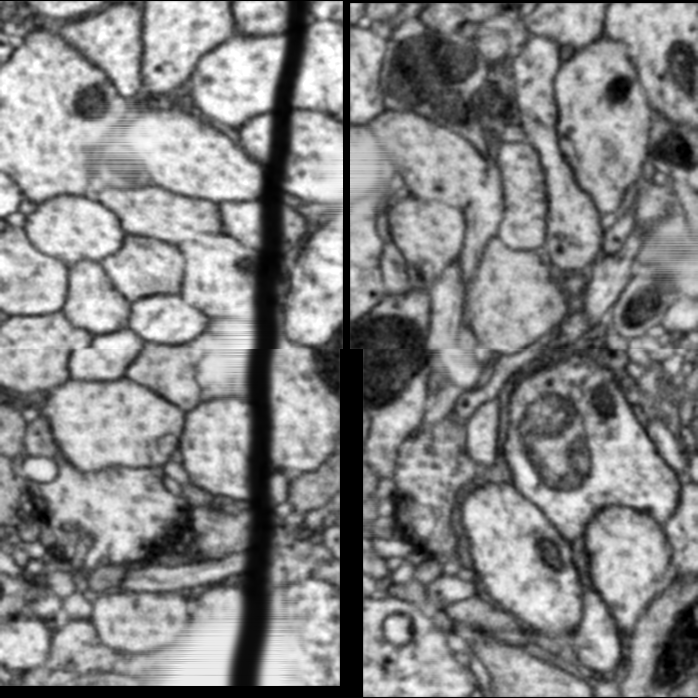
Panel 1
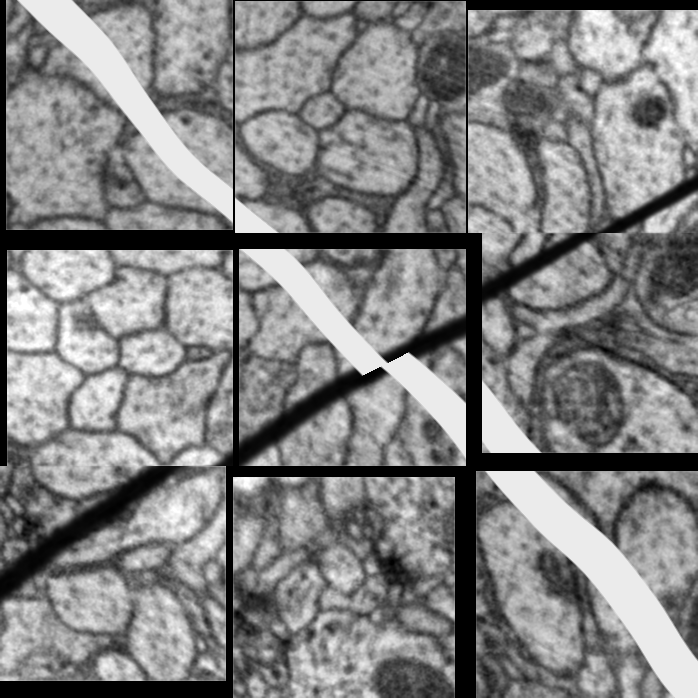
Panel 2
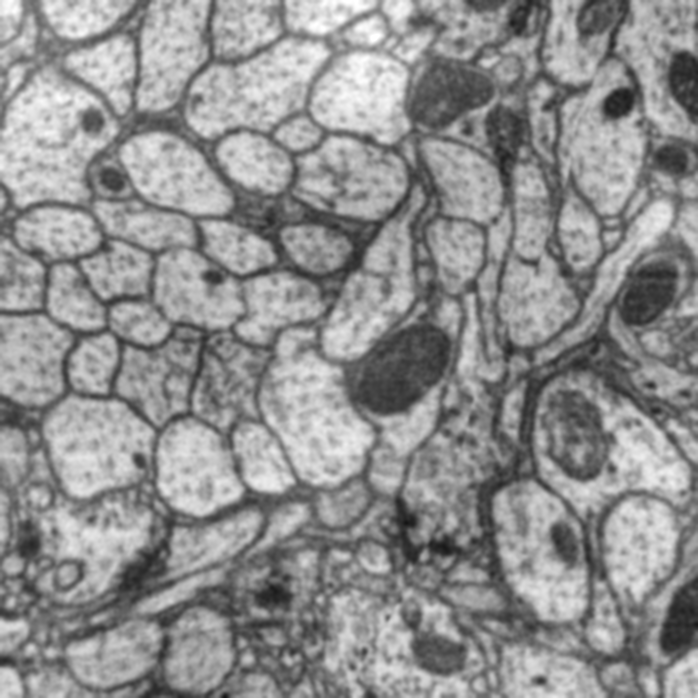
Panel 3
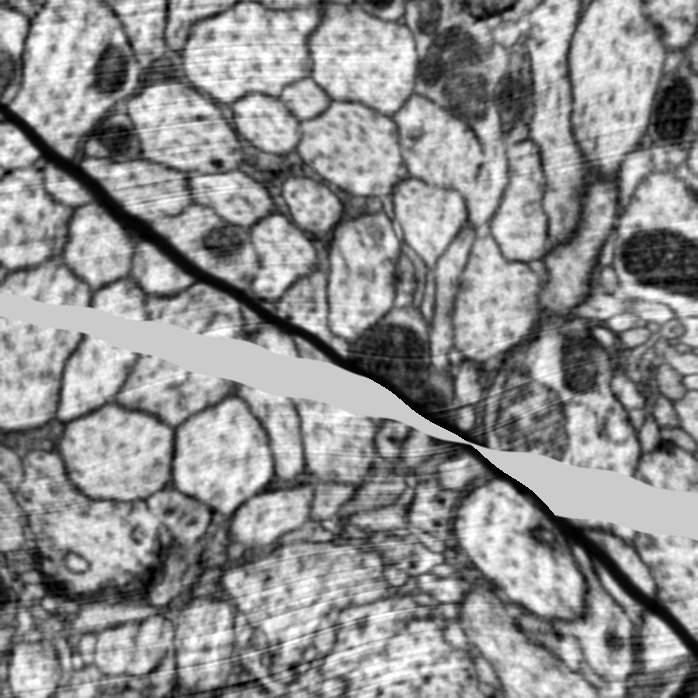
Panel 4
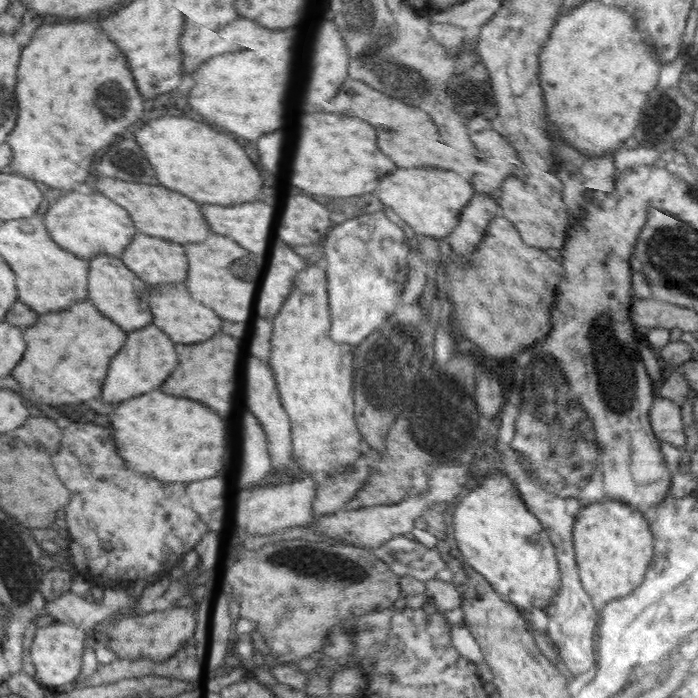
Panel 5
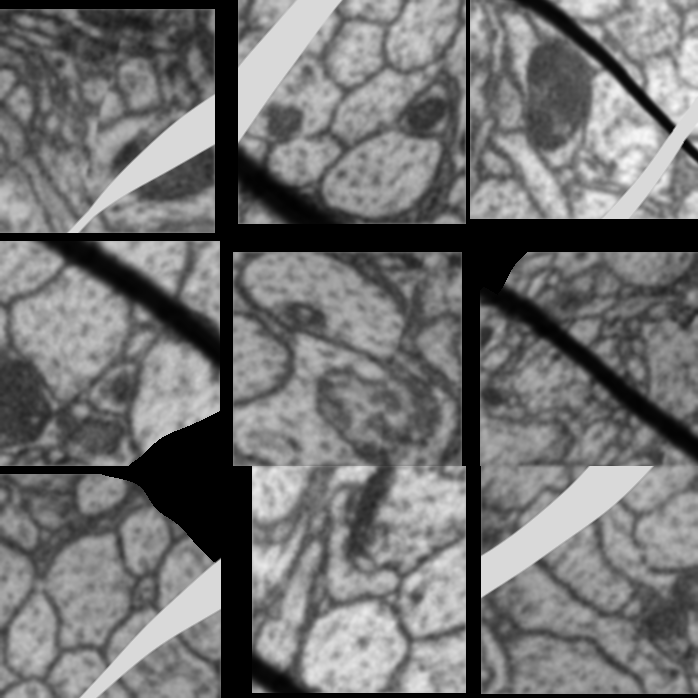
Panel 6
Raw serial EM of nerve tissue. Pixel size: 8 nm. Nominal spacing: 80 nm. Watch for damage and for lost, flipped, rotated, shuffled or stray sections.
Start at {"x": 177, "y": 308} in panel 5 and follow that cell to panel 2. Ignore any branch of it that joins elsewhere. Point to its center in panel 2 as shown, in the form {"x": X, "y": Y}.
{"x": 152, "y": 353}

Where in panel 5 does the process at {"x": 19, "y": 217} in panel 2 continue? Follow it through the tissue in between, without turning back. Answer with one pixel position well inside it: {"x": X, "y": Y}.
{"x": 76, "y": 92}

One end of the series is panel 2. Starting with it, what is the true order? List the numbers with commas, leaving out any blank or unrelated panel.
2, 3, 1, 6, 4, 5

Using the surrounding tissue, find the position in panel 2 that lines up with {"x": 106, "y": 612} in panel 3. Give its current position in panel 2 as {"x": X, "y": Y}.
{"x": 80, "y": 549}

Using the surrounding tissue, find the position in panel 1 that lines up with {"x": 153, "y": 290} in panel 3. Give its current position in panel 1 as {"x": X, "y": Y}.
{"x": 186, "y": 287}

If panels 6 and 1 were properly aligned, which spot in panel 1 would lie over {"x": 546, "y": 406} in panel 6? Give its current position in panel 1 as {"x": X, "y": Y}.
{"x": 453, "y": 665}

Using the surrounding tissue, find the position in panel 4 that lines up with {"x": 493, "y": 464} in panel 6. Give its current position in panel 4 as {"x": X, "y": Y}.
{"x": 545, "y": 668}

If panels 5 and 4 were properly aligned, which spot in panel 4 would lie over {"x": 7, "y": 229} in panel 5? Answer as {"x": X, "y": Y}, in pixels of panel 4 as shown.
{"x": 1, "y": 178}

